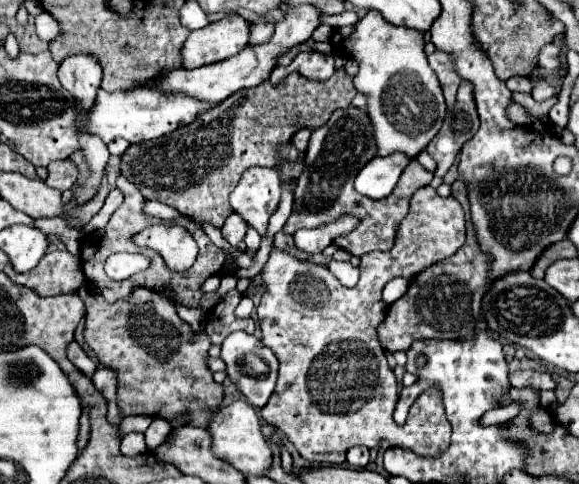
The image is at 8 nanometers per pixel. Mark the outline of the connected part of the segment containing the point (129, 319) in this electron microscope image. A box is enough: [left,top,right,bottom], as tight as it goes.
[78,279,224,427]

